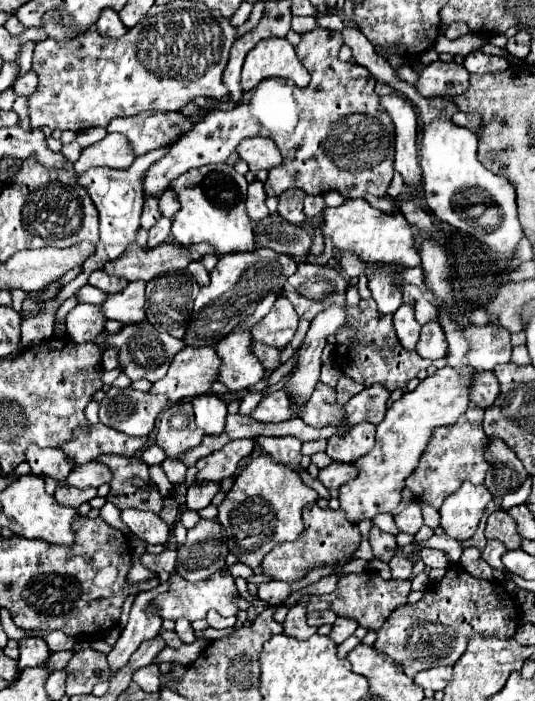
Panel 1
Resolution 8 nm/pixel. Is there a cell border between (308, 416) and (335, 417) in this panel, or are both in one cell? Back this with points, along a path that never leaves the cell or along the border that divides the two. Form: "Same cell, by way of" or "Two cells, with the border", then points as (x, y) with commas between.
Same cell, by way of (314, 420)

